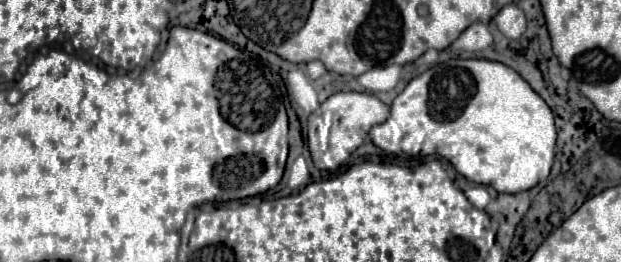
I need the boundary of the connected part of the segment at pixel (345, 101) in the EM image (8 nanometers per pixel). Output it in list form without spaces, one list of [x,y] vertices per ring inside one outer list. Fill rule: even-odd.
[[[337,92],[329,96],[319,106],[319,110],[313,113],[307,113],[305,110],[296,111],[301,128],[305,132],[306,145],[313,158],[313,164],[319,170],[325,171],[337,170],[361,146],[371,126],[381,124],[389,118],[389,106],[373,94],[363,92]]]

